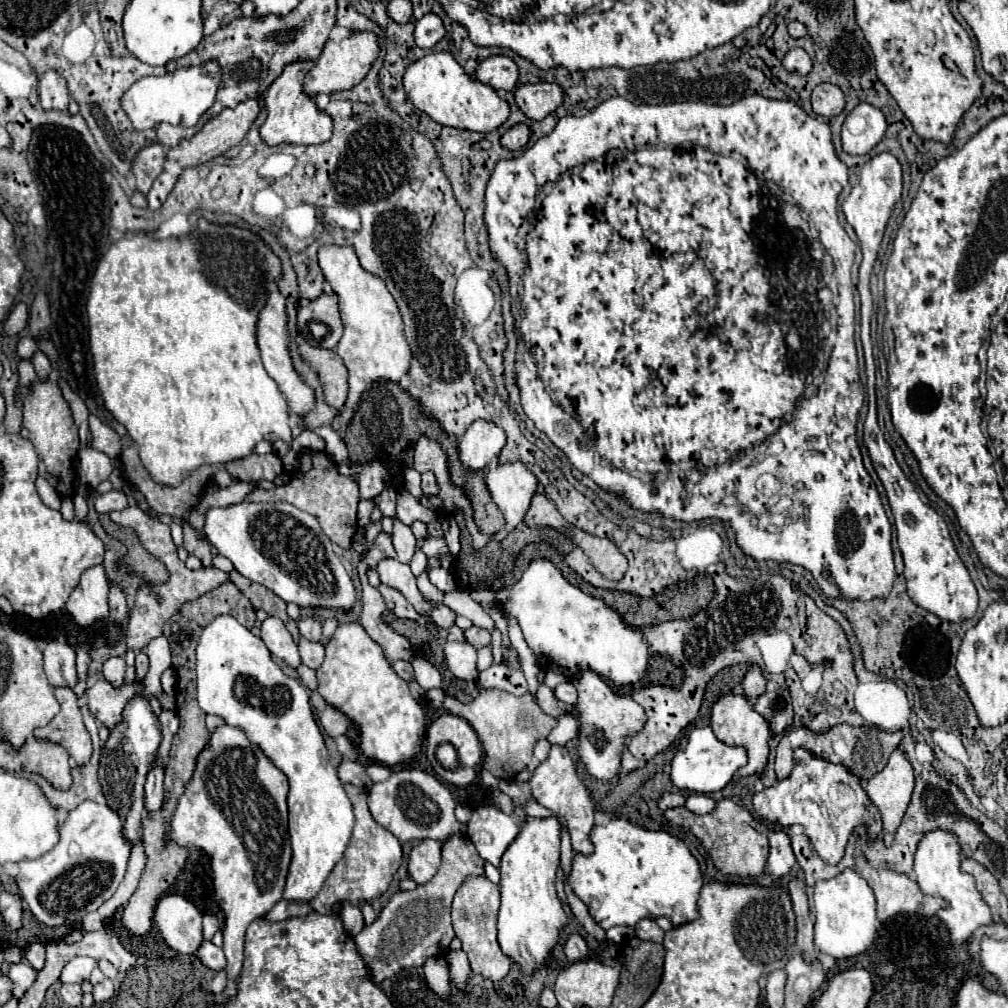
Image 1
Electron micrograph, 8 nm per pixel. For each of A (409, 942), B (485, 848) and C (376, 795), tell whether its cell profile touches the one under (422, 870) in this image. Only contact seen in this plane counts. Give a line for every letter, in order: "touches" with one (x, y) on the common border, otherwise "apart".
A: touches (436, 870)
B: apart
C: touches (432, 838)

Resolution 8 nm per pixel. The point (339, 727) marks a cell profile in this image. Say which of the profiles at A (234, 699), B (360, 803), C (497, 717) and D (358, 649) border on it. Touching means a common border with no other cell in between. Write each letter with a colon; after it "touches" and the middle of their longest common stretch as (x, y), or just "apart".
A: touches (318, 722)
B: apart
C: apart
D: touches (341, 711)

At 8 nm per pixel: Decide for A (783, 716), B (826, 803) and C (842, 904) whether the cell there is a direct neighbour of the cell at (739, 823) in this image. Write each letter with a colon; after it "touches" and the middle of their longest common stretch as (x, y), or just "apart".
A: apart
B: touches (758, 816)
C: apart

